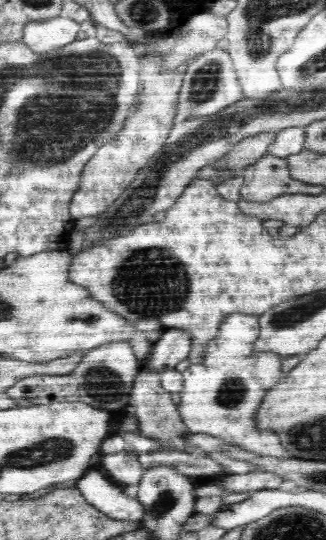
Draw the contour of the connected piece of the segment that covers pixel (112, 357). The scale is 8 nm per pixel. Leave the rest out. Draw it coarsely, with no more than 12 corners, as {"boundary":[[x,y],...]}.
{"boundary":[[127,342],[84,352],[71,372],[80,400],[128,409],[143,366]]}

